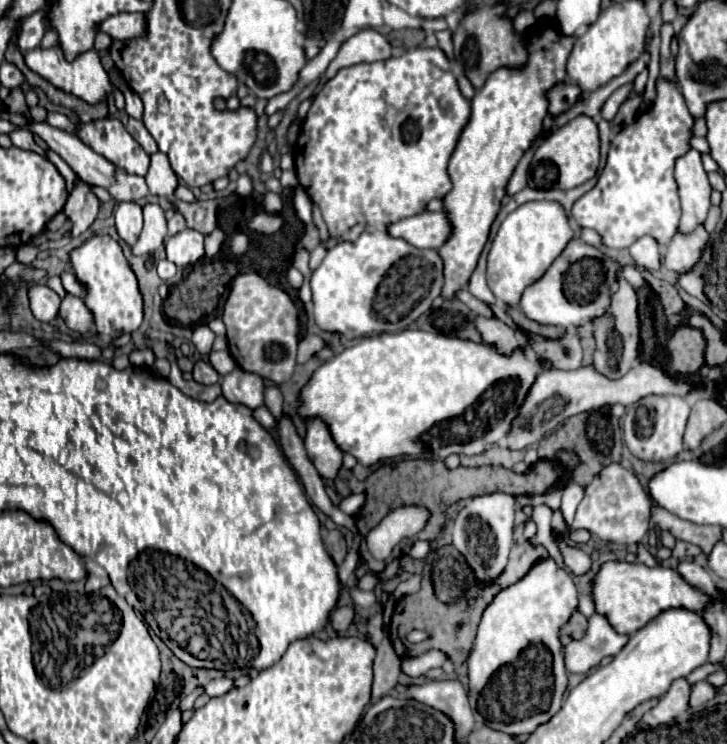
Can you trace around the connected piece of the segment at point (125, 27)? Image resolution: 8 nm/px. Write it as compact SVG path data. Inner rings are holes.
M133 12L133 14L115 14L109 16L103 24L101 30L107 32L115 40L131 40L137 36L145 36L145 14L143 12Z

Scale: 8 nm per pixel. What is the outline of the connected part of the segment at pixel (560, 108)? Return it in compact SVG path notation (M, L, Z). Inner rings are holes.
M565 80L565 84L557 84L557 88L553 88L553 92L549 92L549 114L553 118L557 118L559 114L567 112L573 106L573 100L577 100L577 96L581 96L581 88L575 84L569 84Z

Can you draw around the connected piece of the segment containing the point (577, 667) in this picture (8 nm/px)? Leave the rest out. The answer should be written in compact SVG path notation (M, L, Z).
M593 614L589 618L587 632L581 640L571 640L563 646L565 652L565 668L567 672L585 674L599 666L605 656L615 656L625 644L629 636L617 634L605 616Z

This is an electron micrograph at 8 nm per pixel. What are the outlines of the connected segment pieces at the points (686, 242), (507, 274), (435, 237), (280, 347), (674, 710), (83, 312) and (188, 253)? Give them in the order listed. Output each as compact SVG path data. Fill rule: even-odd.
M699 226L691 234L681 234L679 232L671 240L671 244L667 246L663 266L677 272L677 274L689 272L693 268L693 264L697 264L697 260L701 258L701 252L705 250L707 242L709 242L709 234L703 226Z
M527 202L511 212L503 220L487 260L487 284L495 298L507 306L517 306L521 292L545 274L571 238L573 228L565 210L557 202Z
M421 212L417 216L393 222L387 226L387 232L391 236L403 238L405 242L413 244L415 248L439 248L449 232L451 226L445 218L445 212Z
M259 274L237 276L223 308L223 322L227 326L229 352L245 372L277 382L277 386L291 380L297 364L295 356L299 326L297 308L291 304L291 298L283 290L267 284L267 280Z
M685 678L675 680L671 690L665 696L661 696L659 704L643 714L643 722L649 726L661 726L673 722L681 712L689 708L689 692L691 684Z
M67 294L63 298L63 304L61 304L61 312L59 316L65 320L67 328L73 330L73 332L89 332L91 330L91 324L93 324L93 314L89 312L89 308L85 306L85 302L77 296L71 296Z
M189 228L171 236L165 244L167 260L175 262L179 268L195 264L197 260L201 260L205 256L203 240L205 240L205 236L201 232L193 232Z

